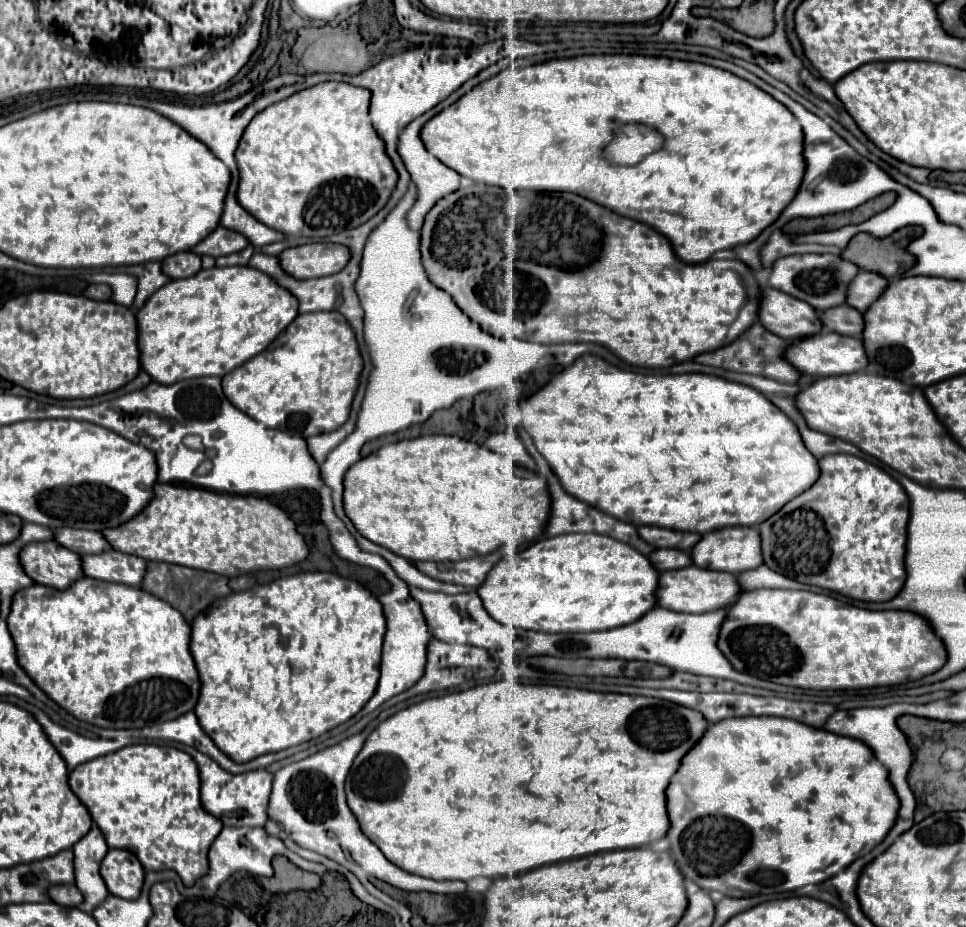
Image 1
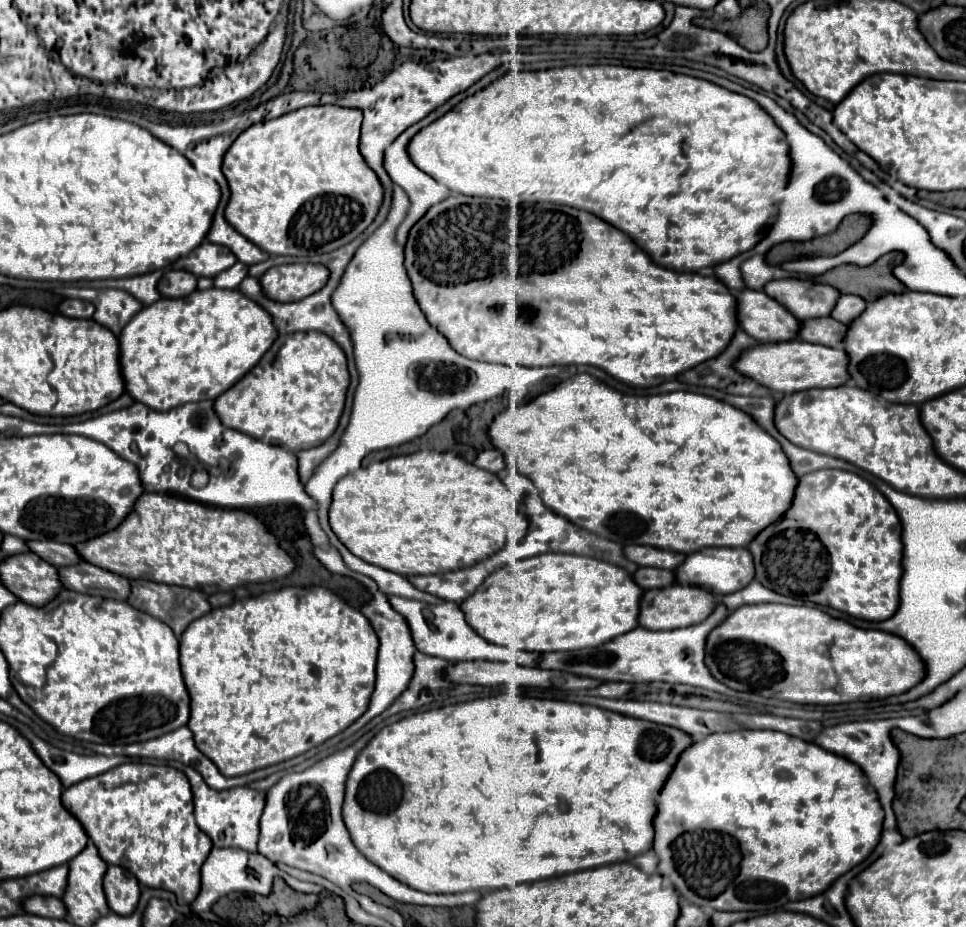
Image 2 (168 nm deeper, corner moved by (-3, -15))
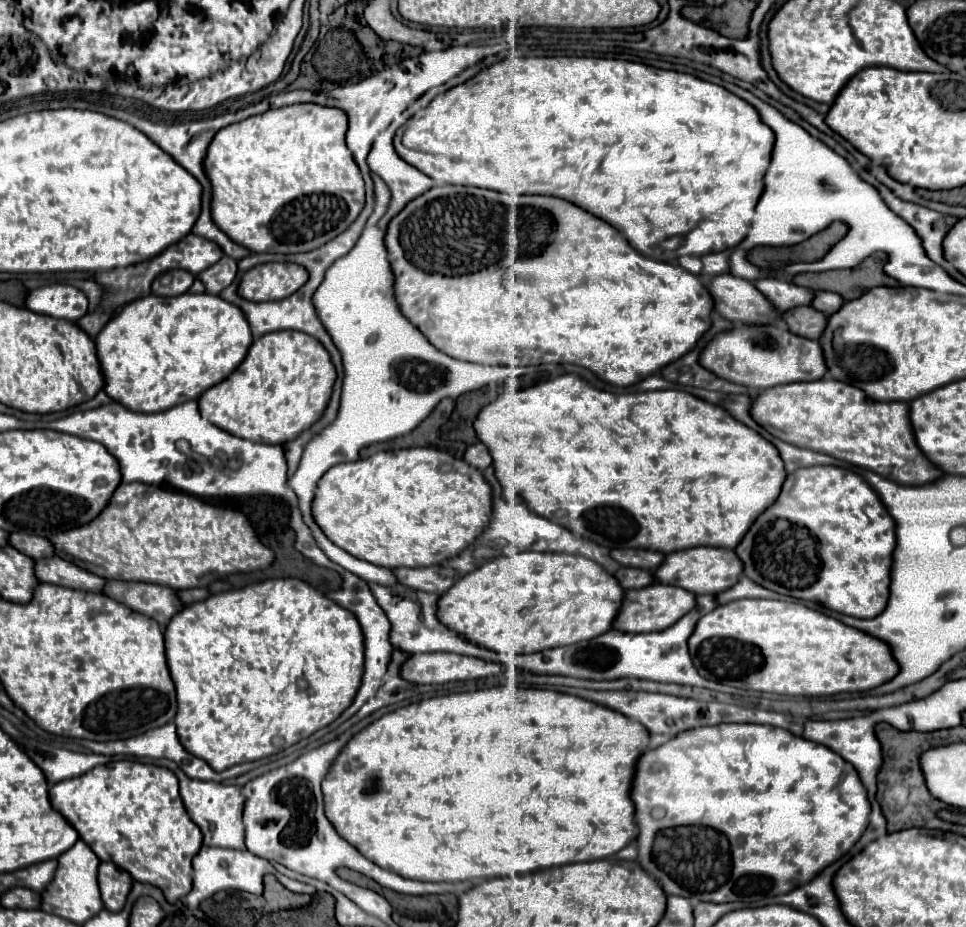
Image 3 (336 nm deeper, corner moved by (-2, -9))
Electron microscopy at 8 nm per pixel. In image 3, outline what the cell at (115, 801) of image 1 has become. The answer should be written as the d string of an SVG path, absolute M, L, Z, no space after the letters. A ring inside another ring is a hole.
M118 760L104 766L96 766L94 770L74 778L62 780L50 788L50 800L56 810L78 830L80 838L94 850L94 854L106 862L114 862L122 870L126 870L136 882L158 886L170 904L178 902L192 890L192 858L198 854L202 846L202 832L190 820L180 792L178 778L172 770L142 764L134 760Z

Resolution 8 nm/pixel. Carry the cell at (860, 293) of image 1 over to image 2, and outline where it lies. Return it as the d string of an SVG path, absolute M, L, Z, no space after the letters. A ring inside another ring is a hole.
M847 294L847 296L839 296L835 308L831 310L831 318L839 320L841 324L851 324L863 310L865 310L863 298ZM851 316L855 316L855 318L851 318Z

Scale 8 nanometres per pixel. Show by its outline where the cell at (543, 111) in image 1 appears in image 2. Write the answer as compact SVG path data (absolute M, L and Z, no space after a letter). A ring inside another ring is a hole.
M565 66L551 68L539 72L519 72L511 70L505 76L491 82L487 88L479 90L473 96L463 98L457 108L449 110L427 128L421 128L415 138L407 144L407 154L411 162L439 180L439 184L447 186L453 192L467 196L489 196L503 200L519 200L519 202L555 202L575 206L579 210L587 210L609 224L615 224L621 232L627 232L639 248L643 248L655 264L671 268L695 272L703 266L715 266L725 260L735 258L741 252L751 250L767 232L773 216L777 192L787 184L787 176L791 170L789 164L789 146L785 134L777 128L771 116L755 106L753 100L733 94L717 84L711 84L701 78L691 78L685 74L675 74L667 70L651 70L651 68L629 68L629 66Z

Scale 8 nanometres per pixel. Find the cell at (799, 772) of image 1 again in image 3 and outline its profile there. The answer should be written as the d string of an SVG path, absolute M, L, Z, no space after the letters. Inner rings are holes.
M718 724L718 726L704 726L698 730L686 730L674 738L670 738L666 744L648 750L642 754L632 786L632 800L636 804L636 822L640 828L638 844L640 844L640 856L638 864L654 876L666 894L676 894L690 898L692 904L696 902L760 902L764 898L788 894L796 886L804 886L806 882L812 882L826 866L840 860L844 854L850 852L850 848L860 840L868 826L870 818L870 802L866 788L860 782L858 772L850 762L846 762L842 756L834 754L830 748L810 742L806 738L794 736L792 732L784 728L762 724ZM658 810L664 810L664 818L658 818Z

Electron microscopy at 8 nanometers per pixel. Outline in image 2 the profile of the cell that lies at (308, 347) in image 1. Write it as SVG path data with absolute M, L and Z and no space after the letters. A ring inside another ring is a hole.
M321 332L285 334L271 344L263 360L213 402L227 428L249 434L291 452L323 444L337 428L349 386L343 350Z

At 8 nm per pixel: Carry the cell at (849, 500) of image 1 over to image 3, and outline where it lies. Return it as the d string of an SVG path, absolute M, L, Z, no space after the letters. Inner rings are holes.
M808 466L788 474L778 500L758 516L736 552L744 562L744 576L778 594L820 602L822 606L856 618L882 614L890 598L890 568L896 548L896 526L870 484L840 466Z

